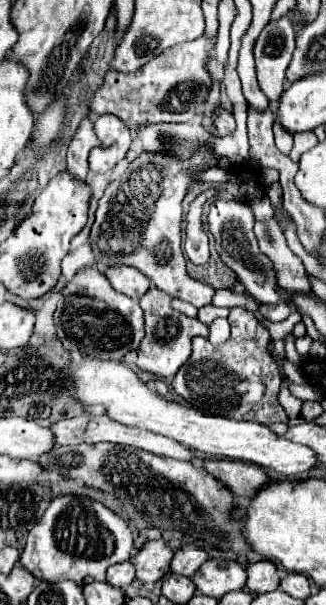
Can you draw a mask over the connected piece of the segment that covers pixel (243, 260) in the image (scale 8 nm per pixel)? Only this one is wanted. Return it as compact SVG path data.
M217 199L211 205L211 233L215 237L215 249L221 257L221 261L237 275L237 279L245 285L245 289L251 297L255 297L261 303L277 303L277 305L261 305L259 307L259 313L263 315L263 319L283 321L293 313L293 309L289 309L289 305L279 303L283 299L275 291L275 285L277 285L275 271L269 263L269 259L257 247L257 239L255 239L255 233L253 233L253 223L255 223L253 211L243 201Z

